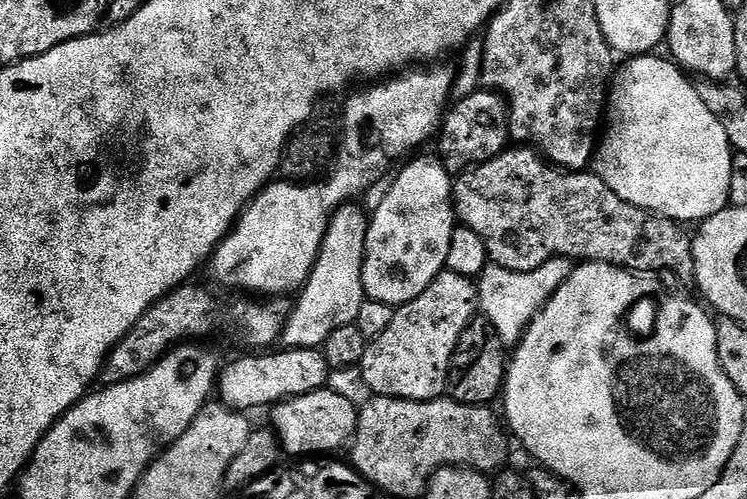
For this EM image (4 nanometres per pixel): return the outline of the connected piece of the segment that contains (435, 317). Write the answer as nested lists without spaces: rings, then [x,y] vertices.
[[[443,271],[410,302],[393,311],[390,326],[365,347],[359,369],[369,393],[399,400],[434,400],[445,395],[454,350],[480,307],[478,284],[471,276]]]

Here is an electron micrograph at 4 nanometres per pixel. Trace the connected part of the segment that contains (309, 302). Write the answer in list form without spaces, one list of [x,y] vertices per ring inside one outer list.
[[[356,202],[346,203],[333,212],[312,273],[308,275],[304,287],[299,289],[295,297],[296,304],[294,300],[288,319],[284,321],[279,343],[285,349],[319,349],[324,339],[334,330],[338,330],[338,326],[346,326],[355,321],[358,310],[366,299],[362,282],[362,262],[369,219],[369,213]]]

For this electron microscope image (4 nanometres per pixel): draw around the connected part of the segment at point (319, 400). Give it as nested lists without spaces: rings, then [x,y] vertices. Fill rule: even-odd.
[[[327,386],[318,389],[314,393],[302,394],[301,396],[285,400],[278,403],[271,409],[272,421],[271,427],[276,433],[276,437],[280,439],[281,449],[285,453],[288,452],[292,456],[308,456],[304,458],[312,458],[315,452],[332,452],[335,448],[340,448],[351,441],[356,431],[356,418],[358,415],[357,405],[346,402],[346,398],[342,398],[342,394],[334,394]]]

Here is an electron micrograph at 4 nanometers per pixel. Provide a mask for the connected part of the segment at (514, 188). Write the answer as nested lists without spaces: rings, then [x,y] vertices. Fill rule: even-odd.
[[[512,146],[502,154],[490,158],[490,162],[475,164],[473,168],[468,168],[465,172],[459,173],[459,175],[455,177],[452,185],[452,207],[456,209],[457,221],[459,221],[463,227],[474,230],[474,234],[478,234],[478,238],[482,238],[482,243],[486,245],[486,254],[488,255],[489,261],[498,266],[502,266],[506,270],[529,272],[530,270],[538,270],[538,266],[542,266],[548,260],[563,258],[573,262],[612,264],[615,268],[622,268],[637,274],[673,272],[682,283],[689,285],[691,285],[696,278],[694,254],[692,253],[693,237],[689,235],[689,233],[687,236],[687,234],[680,229],[683,227],[681,227],[677,221],[667,220],[664,216],[657,216],[654,212],[648,212],[644,208],[639,208],[630,202],[626,202],[622,198],[618,198],[618,194],[614,194],[614,190],[610,190],[610,186],[606,186],[606,182],[602,182],[602,178],[597,176],[595,171],[585,170],[583,172],[569,172],[563,168],[553,166],[534,148],[527,146]]]

